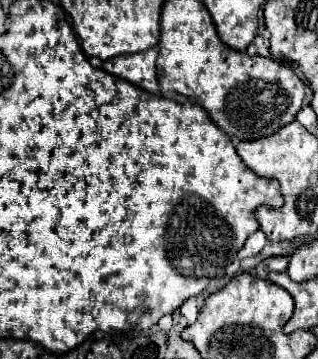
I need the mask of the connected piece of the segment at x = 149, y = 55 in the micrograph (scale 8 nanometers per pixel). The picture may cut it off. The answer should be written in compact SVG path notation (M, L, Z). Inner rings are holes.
M148 48L136 54L114 56L106 60L102 68L108 74L128 80L146 92L158 94L160 90L158 90L158 78L156 78L156 58L158 58L158 48Z

